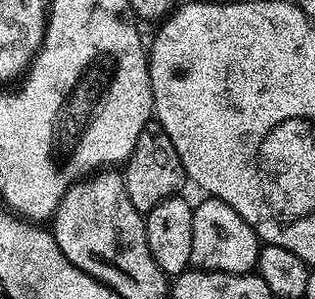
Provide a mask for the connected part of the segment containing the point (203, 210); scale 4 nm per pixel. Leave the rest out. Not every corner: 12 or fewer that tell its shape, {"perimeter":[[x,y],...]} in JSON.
{"perimeter":[[211,197],[192,208],[191,266],[249,274],[260,238]]}

